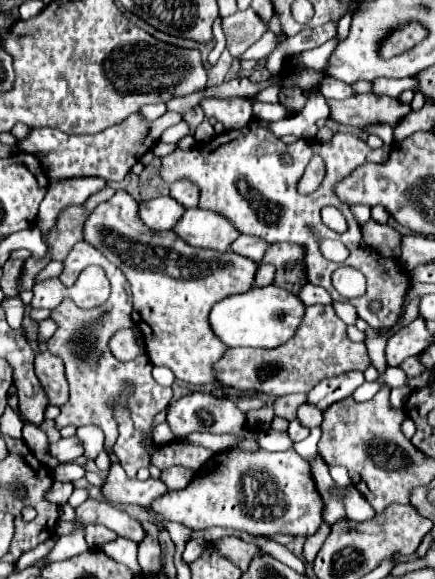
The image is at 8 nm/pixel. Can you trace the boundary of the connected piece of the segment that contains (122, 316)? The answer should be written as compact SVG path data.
M79 241L67 259L63 261L63 271L59 275L59 281L63 285L73 285L75 275L89 267L89 265L99 265L105 269L107 279L111 281L111 295L109 301L103 303L101 307L93 309L81 309L77 307L71 299L63 299L55 309L51 309L51 317L57 323L55 335L47 341L47 351L55 353L65 365L65 377L69 383L69 401L61 405L61 415L55 419L57 429L73 423L77 427L93 423L103 429L105 433L105 449L113 451L113 445L117 441L117 423L113 419L113 404L123 394L129 392L127 408L135 421L135 429L143 433L143 437L149 437L153 419L157 413L165 411L167 405L173 399L173 389L171 387L161 387L159 383L153 381L151 377L151 361L147 359L135 359L129 363L117 361L109 349L109 339L125 327L133 327L131 321L131 291L129 283L125 281L125 275L111 263L107 257L103 257L95 247L91 247L85 241Z

